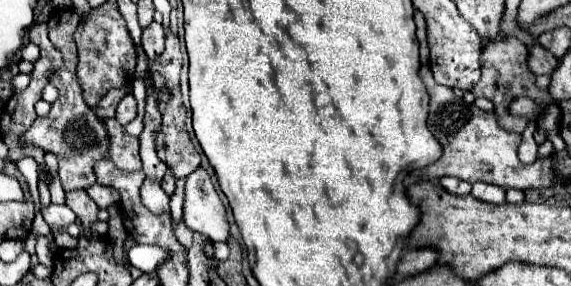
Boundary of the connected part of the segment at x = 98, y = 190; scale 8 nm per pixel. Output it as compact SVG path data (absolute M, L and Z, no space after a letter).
M94 183L94 185L90 185L86 191L88 191L88 195L96 201L96 205L98 205L100 209L106 209L106 207L110 207L110 205L118 205L118 203L120 203L118 191L114 191L112 187L104 187L104 185Z

